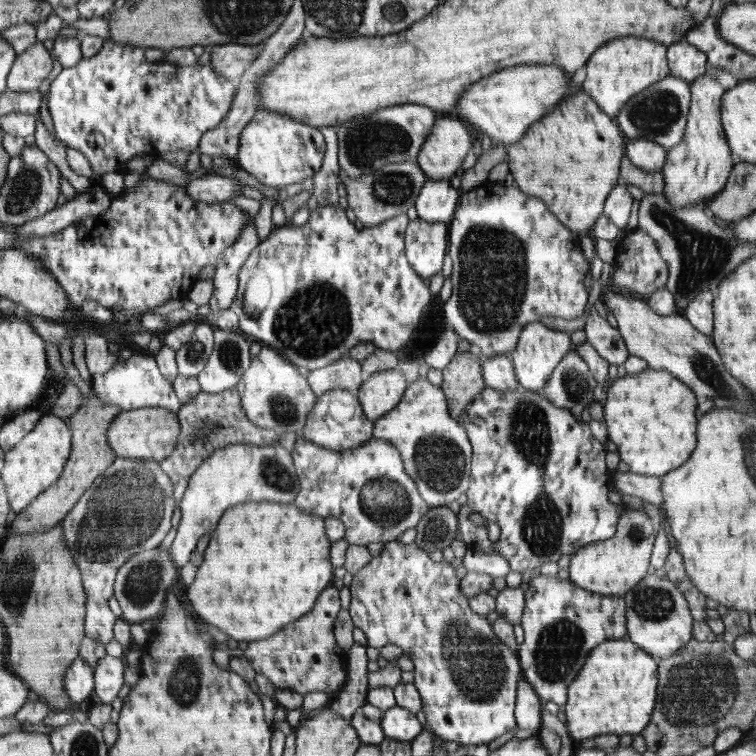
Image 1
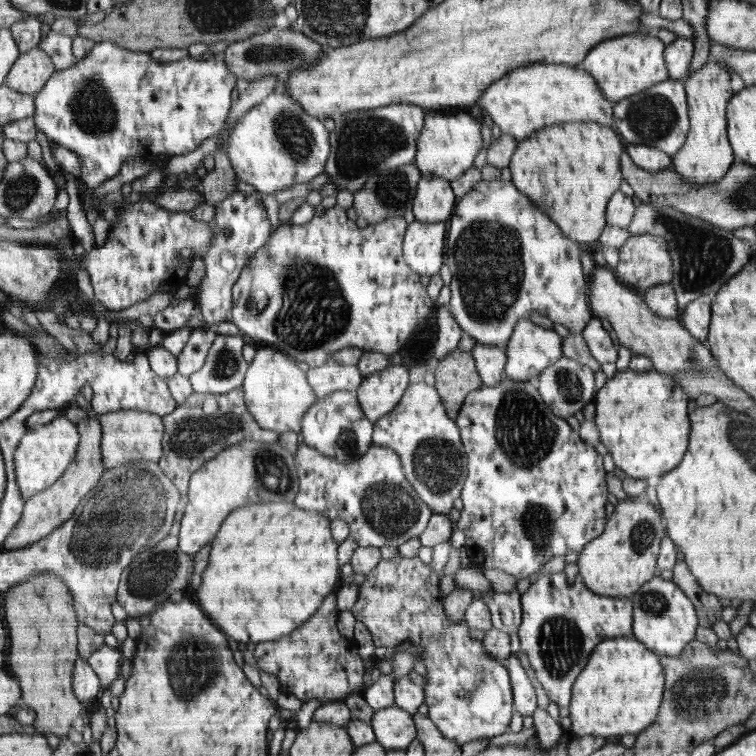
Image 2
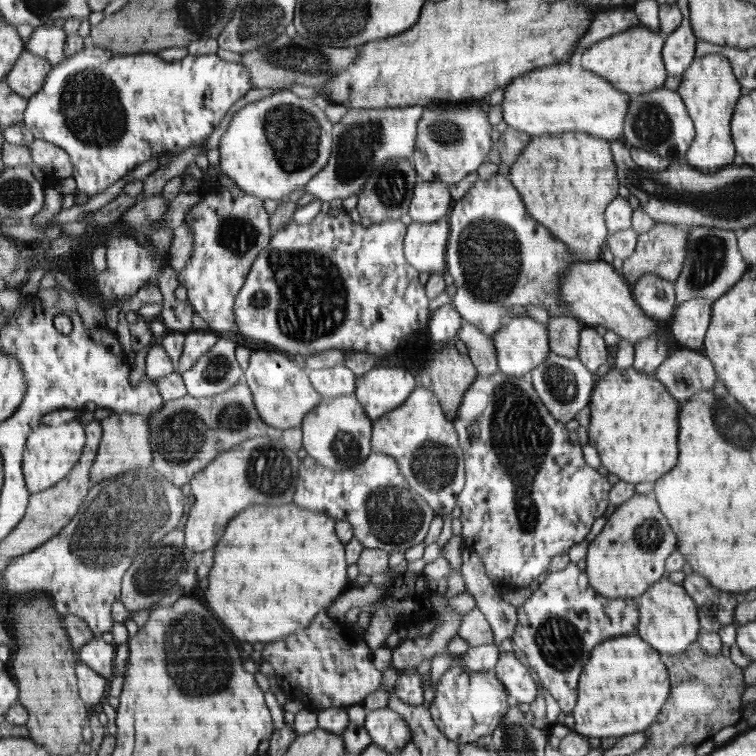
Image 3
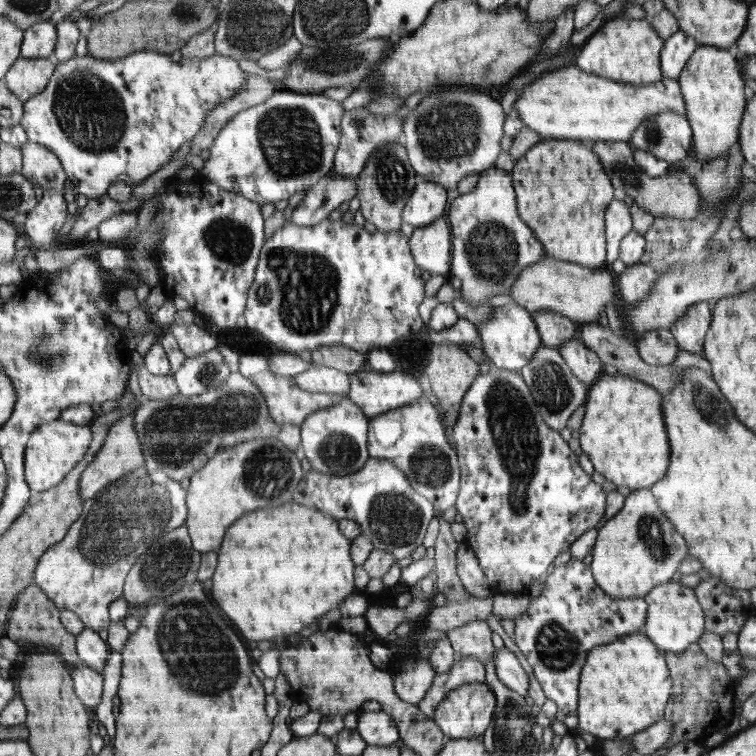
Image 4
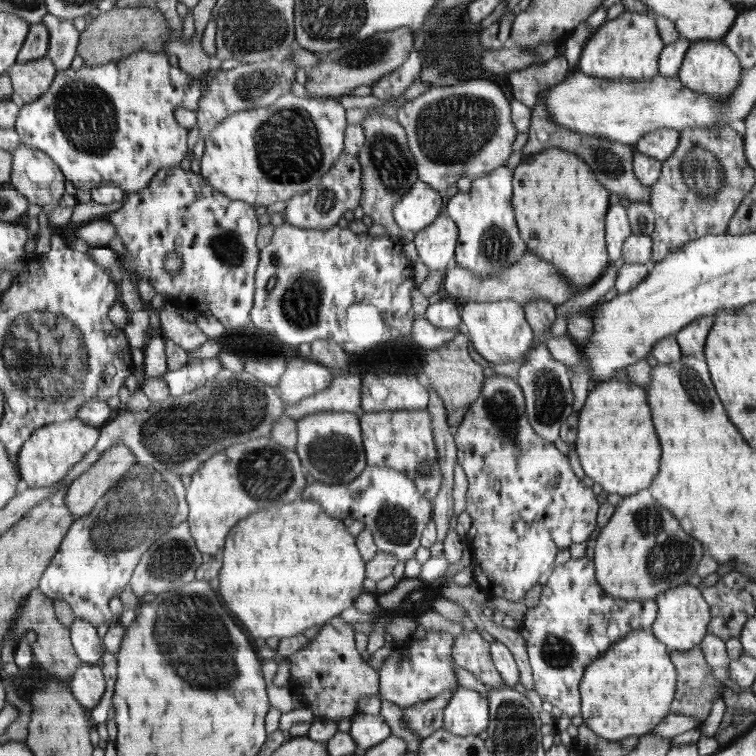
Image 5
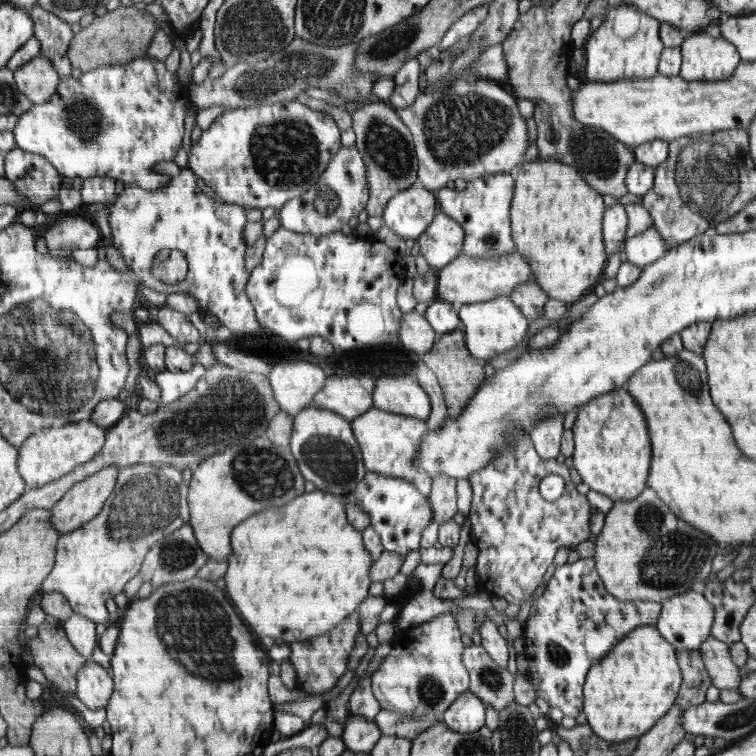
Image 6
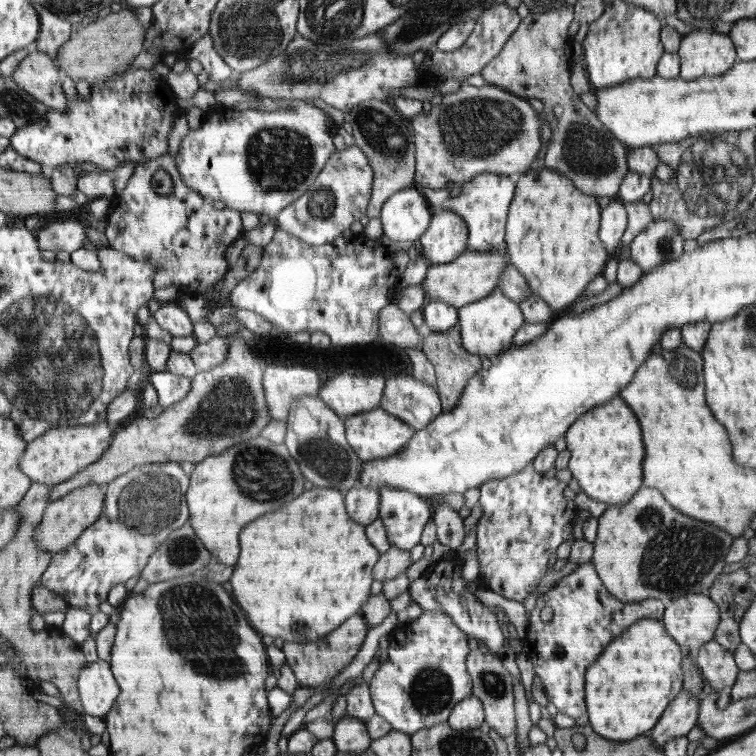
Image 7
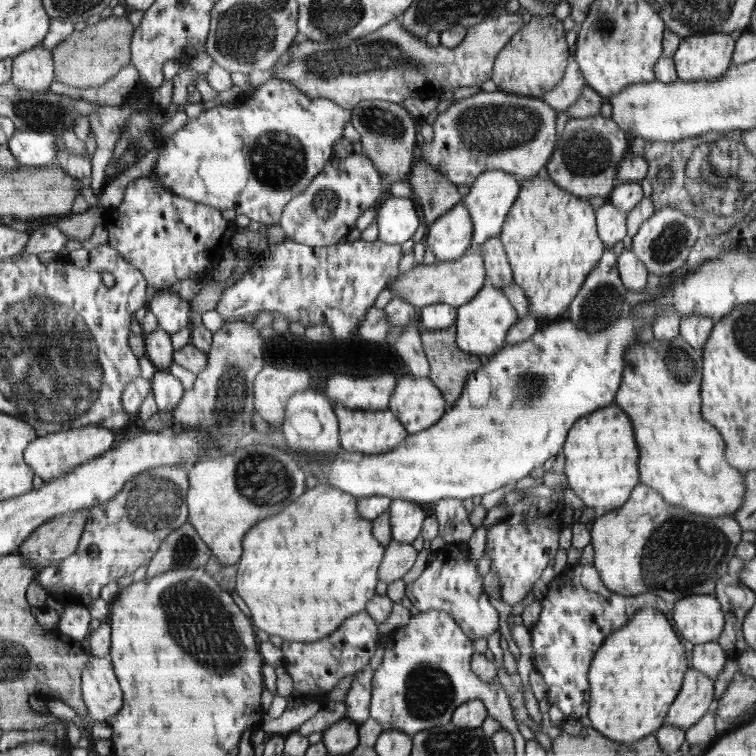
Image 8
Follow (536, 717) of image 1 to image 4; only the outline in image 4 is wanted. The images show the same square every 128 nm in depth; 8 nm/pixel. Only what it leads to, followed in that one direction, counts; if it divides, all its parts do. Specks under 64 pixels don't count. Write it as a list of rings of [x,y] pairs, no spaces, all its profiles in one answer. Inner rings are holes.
[[[506,647],[498,649],[494,653],[493,662],[497,678],[504,686],[520,696],[528,694],[528,673],[524,671],[514,653]]]

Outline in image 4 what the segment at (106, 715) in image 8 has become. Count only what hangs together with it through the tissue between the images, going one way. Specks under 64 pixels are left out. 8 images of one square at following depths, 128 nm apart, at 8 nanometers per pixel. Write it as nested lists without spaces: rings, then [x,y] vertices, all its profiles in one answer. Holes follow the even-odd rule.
[[[83,664],[74,667],[72,673],[78,698],[86,703],[86,706],[96,708],[104,693],[104,675]]]

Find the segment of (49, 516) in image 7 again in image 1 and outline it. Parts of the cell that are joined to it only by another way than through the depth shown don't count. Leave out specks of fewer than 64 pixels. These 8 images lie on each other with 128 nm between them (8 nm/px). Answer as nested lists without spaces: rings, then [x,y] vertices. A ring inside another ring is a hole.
[[[160,407],[121,411],[108,430],[110,446],[118,457],[154,459],[158,462],[171,456],[180,436],[181,421],[177,413]]]

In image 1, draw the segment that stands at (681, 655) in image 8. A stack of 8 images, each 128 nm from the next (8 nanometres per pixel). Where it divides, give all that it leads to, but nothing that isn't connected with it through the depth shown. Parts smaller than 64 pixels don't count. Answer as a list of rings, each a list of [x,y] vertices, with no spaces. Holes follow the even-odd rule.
[[[627,638],[598,644],[586,658],[578,682],[570,686],[566,726],[575,743],[603,734],[641,734],[650,723],[656,704],[656,666],[657,660]]]

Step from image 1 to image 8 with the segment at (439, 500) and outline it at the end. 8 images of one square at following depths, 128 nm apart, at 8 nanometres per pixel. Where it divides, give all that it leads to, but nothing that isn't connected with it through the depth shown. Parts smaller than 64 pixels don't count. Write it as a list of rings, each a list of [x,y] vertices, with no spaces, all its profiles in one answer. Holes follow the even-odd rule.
[[[333,403],[341,427],[341,447],[349,453],[384,454],[396,449],[408,439],[409,431],[389,408],[385,411],[352,410],[342,404]]]

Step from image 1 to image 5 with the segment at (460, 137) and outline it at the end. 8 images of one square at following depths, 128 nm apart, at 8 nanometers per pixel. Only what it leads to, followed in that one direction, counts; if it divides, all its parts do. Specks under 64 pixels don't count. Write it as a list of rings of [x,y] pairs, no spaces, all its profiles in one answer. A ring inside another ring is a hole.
[[[469,79],[467,81],[461,81],[461,83],[457,85],[431,86],[428,91],[425,91],[423,94],[420,94],[418,97],[410,100],[410,102],[399,108],[396,121],[405,128],[408,134],[409,146],[414,154],[414,158],[417,160],[418,175],[422,182],[430,187],[434,187],[436,190],[443,190],[444,192],[447,188],[457,183],[460,178],[468,177],[474,181],[475,179],[486,176],[488,173],[505,166],[508,156],[512,154],[512,142],[514,142],[516,134],[518,134],[516,128],[514,128],[514,124],[510,122],[510,102],[508,102],[508,98],[504,96],[504,92],[502,92],[496,84],[492,84],[492,81],[488,79]]]

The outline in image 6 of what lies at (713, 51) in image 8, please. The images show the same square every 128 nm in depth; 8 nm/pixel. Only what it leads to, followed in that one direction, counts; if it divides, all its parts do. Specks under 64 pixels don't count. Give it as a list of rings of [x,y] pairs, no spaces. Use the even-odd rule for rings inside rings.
[[[706,32],[686,35],[680,50],[682,62],[679,75],[688,82],[726,80],[741,61],[733,44]]]

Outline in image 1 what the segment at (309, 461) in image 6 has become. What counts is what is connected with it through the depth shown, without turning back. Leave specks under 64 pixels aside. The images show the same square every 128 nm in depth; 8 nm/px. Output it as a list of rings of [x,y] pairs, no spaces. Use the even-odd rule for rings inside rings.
[[[337,389],[318,397],[317,405],[308,413],[300,435],[318,446],[333,451],[345,451],[366,444],[366,441],[373,438],[375,427],[376,423],[365,414],[356,391]]]

